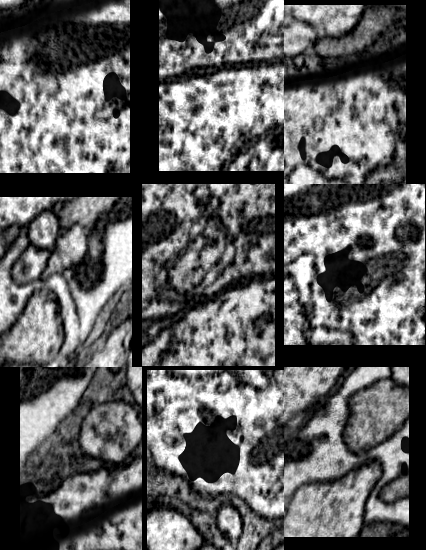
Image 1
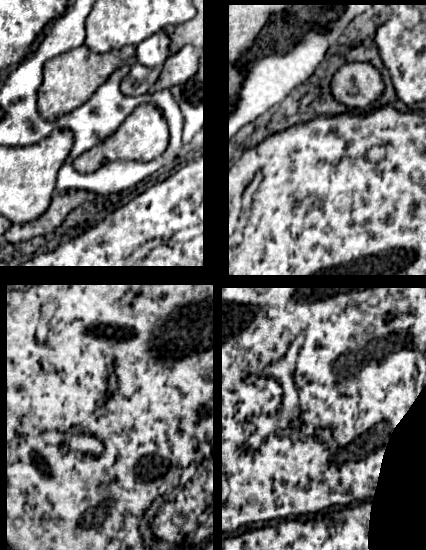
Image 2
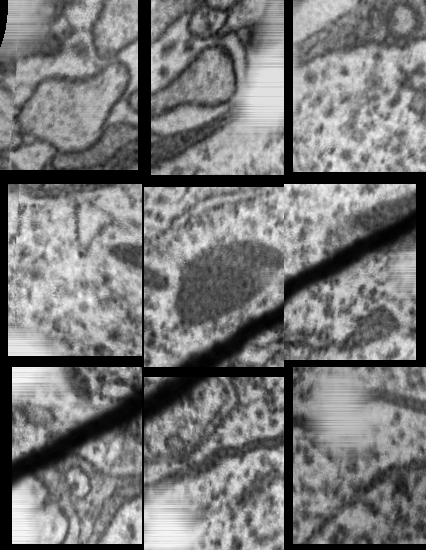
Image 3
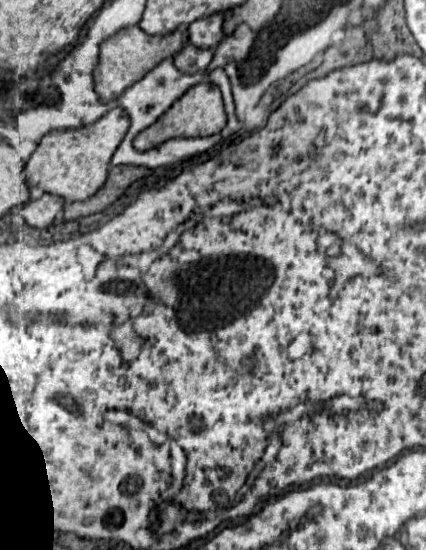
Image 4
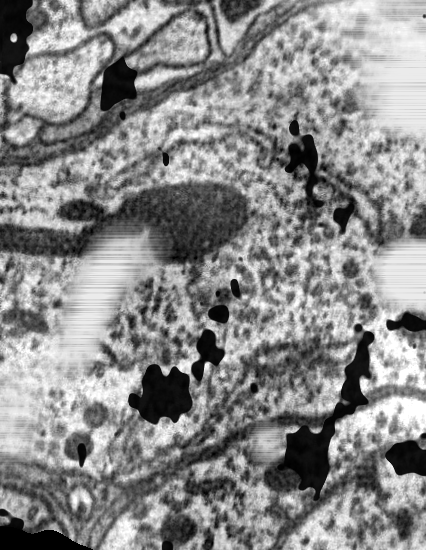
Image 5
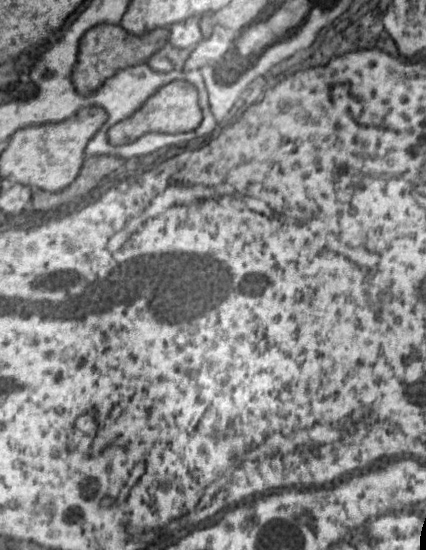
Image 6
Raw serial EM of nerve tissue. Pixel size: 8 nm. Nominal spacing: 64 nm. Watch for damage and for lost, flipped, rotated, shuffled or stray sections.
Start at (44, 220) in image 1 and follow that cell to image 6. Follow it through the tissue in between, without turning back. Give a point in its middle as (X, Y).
(187, 35)

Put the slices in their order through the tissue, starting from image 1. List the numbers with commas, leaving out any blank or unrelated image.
1, 2, 3, 4, 5, 6

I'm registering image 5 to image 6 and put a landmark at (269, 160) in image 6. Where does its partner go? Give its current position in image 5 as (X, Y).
(277, 92)

